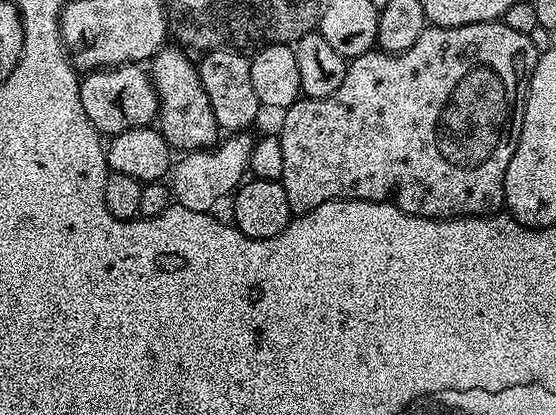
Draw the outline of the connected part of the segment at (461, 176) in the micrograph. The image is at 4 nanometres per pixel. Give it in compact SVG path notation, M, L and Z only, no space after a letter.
M503 22L467 24L457 28L424 27L418 40L405 52L384 52L373 50L355 56L348 61L346 78L342 86L326 98L295 100L289 108L283 109L284 121L278 135L282 142L282 178L280 183L286 190L293 213L303 214L322 206L331 200L383 200L397 204L403 212L425 216L431 220L446 220L457 216L491 216L501 211L504 202L504 179L506 166L514 158L524 117L524 99L528 96L528 83L536 65L538 53L530 36L510 30Z

